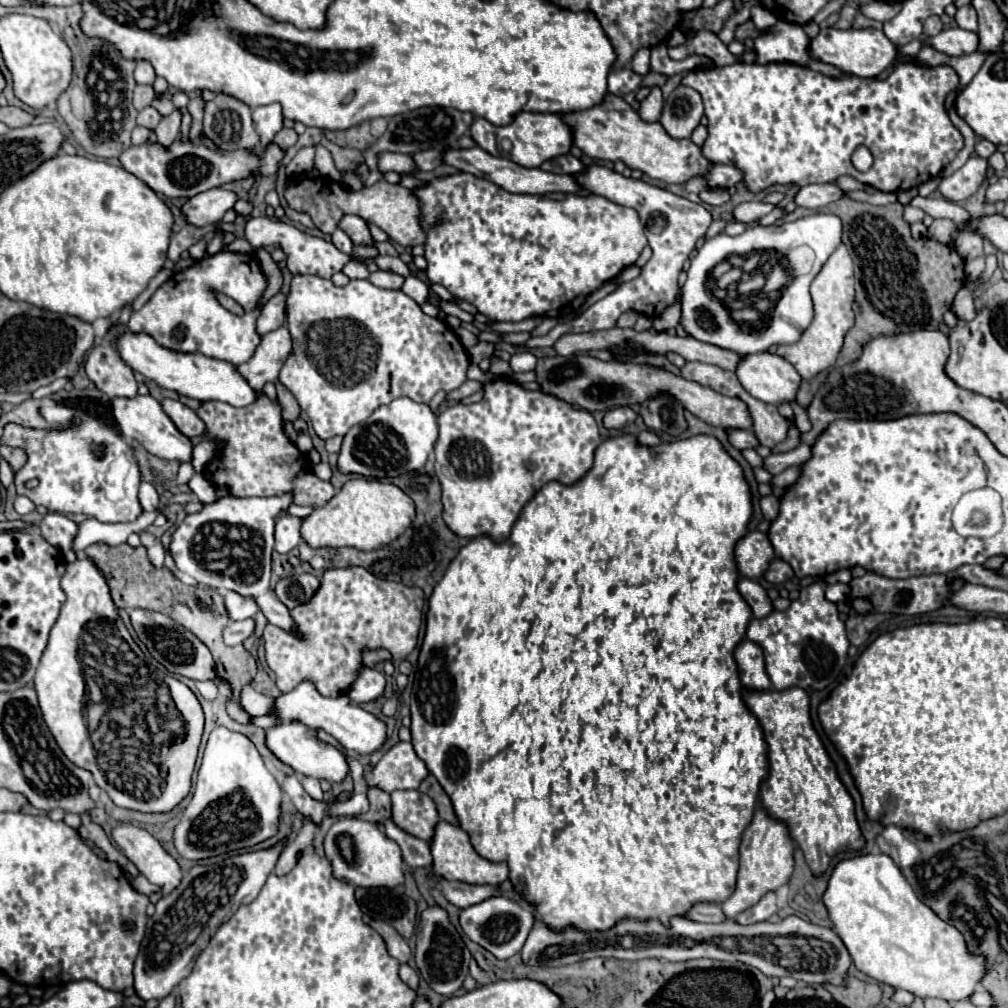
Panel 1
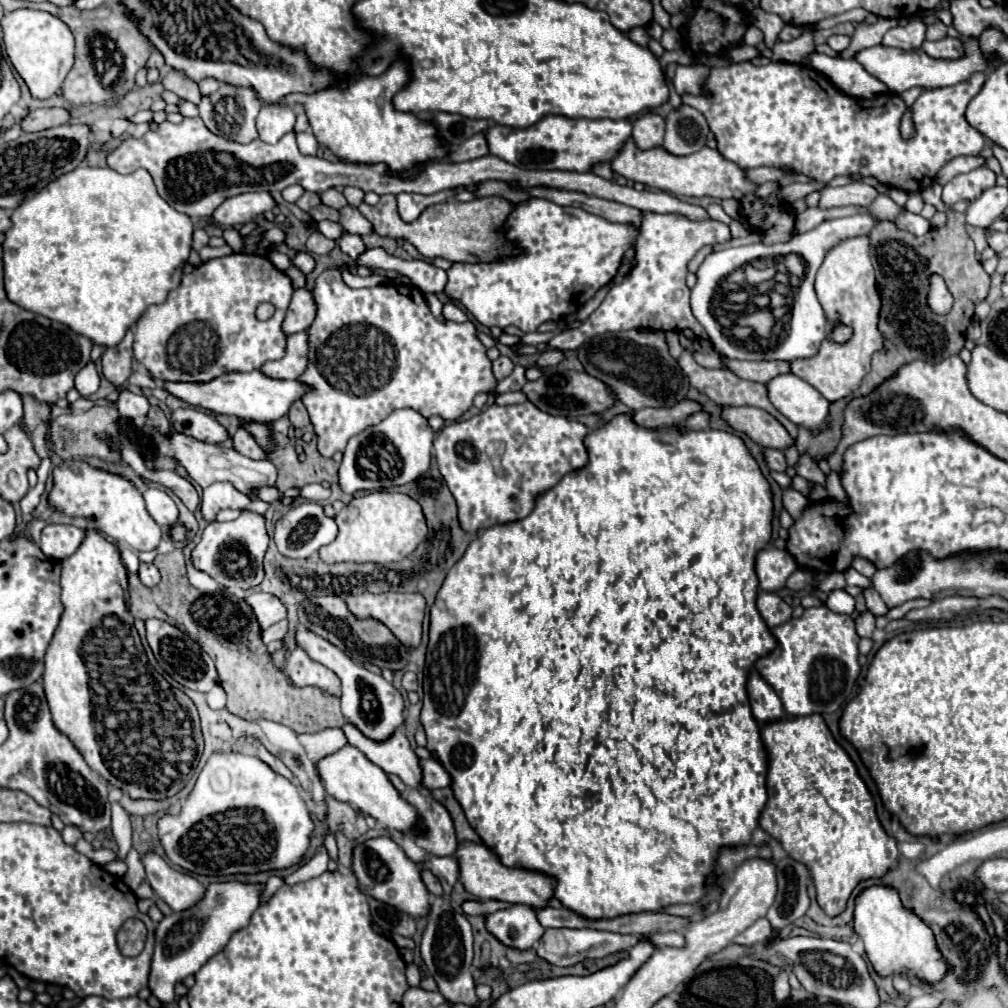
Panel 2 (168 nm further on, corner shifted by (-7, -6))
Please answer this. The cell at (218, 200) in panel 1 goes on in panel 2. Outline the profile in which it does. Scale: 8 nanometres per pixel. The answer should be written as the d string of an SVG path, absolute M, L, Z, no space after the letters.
M240 193L236 197L228 197L222 205L216 207L212 219L224 227L250 223L256 215L266 213L274 207L274 199L270 193Z

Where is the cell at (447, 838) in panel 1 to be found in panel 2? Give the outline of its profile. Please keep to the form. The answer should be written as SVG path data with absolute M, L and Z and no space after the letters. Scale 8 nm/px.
M472 841L458 843L454 857L460 869L460 883L476 899L498 899L498 901L510 901L510 903L522 903L528 907L544 907L546 899L552 897L554 879L536 871L504 867L498 861L498 857L480 843L472 843Z

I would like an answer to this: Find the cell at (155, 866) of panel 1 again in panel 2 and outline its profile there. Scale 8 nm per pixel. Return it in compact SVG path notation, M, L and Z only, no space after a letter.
M148 851L142 855L142 863L150 887L172 907L172 911L188 909L188 905L194 905L204 895L204 887L192 875L176 871L158 853Z

